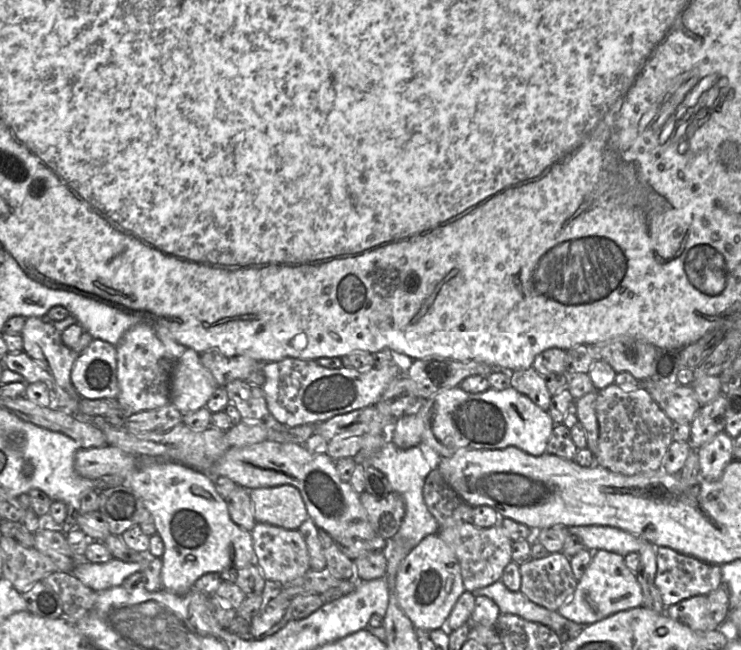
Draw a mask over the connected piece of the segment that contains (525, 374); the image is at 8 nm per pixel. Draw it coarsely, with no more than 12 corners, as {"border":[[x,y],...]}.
{"border":[[533,367],[510,373],[510,387],[547,411],[552,395]]}

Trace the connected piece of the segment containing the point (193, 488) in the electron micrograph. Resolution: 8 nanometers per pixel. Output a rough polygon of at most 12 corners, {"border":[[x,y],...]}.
{"border":[[174,461],[132,472],[163,540],[162,588],[255,564],[208,474]]}

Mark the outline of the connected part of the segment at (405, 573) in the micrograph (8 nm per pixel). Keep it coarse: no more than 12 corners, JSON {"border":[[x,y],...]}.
{"border":[[438,534],[396,575],[415,628],[445,626],[464,591],[460,565]]}

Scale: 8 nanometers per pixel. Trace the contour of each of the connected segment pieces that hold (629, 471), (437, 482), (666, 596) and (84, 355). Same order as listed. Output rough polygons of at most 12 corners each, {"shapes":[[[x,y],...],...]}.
{"shapes":[[[598,391],[594,464],[658,470],[673,421],[649,392]],[[437,468],[423,485],[424,502],[439,528],[471,523],[473,506]],[[656,549],[655,585],[666,608],[707,596],[721,565]],[[94,339],[77,356],[80,397],[117,398],[116,347]]]}

